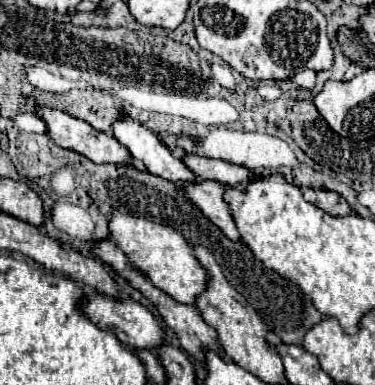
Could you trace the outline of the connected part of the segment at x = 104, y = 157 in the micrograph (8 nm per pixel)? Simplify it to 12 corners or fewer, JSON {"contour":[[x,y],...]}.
{"contour":[[36,106],[48,138],[92,162],[130,164],[114,138],[62,110]]}

